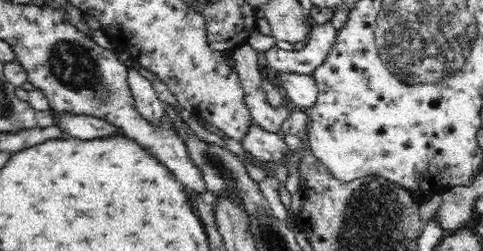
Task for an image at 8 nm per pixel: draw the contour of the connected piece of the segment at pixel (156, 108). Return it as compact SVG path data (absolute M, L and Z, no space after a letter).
M131 66L129 67L127 80L129 81L138 114L142 115L146 122L154 123L154 126L157 126L166 116L163 110L164 103L154 90L154 86L148 81L143 71L135 70Z

